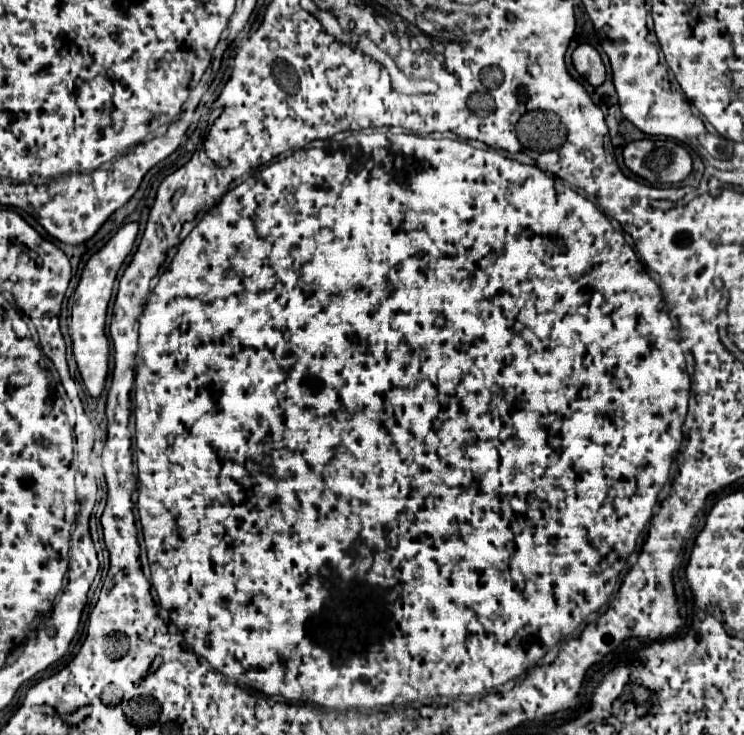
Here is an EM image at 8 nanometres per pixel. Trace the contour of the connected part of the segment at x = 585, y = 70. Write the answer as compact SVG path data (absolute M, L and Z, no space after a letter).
M583 43L573 51L573 65L579 75L585 77L593 87L599 87L605 81L605 65L601 55L589 43Z

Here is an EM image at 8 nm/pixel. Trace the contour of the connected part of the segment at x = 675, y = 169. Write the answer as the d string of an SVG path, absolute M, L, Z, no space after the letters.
M673 139L631 141L623 149L625 165L653 185L681 183L691 173L691 155Z

